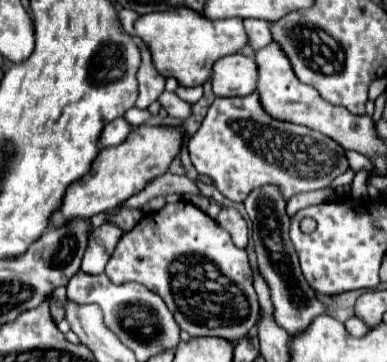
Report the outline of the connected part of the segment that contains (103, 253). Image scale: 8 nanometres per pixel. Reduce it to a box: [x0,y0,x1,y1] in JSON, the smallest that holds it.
[81,224,123,274]

